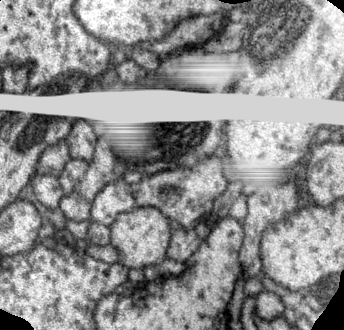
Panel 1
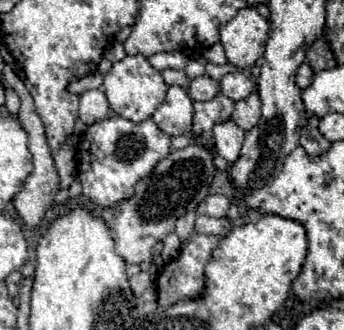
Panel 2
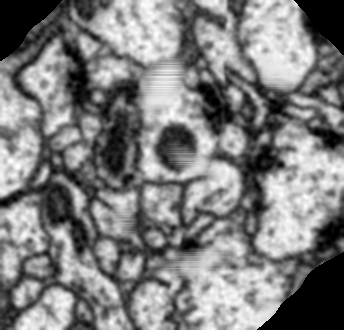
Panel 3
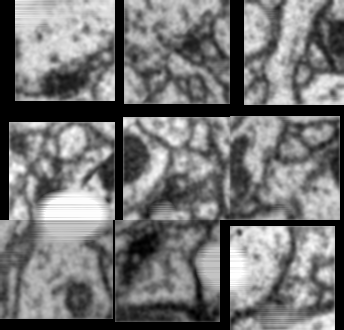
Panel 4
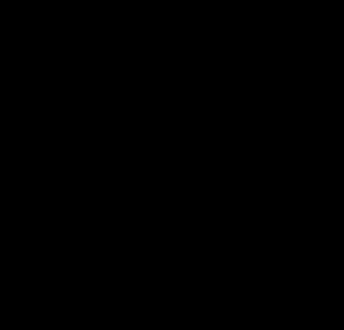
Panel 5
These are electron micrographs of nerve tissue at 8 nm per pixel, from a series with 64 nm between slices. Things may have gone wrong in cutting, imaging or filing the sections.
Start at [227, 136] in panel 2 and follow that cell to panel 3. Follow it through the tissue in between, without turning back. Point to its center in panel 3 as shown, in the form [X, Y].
[106, 223]

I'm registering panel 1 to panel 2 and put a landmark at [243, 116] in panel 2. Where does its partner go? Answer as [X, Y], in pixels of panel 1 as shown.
[58, 160]

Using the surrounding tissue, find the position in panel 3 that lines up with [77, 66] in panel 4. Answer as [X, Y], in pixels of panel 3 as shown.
[267, 181]

